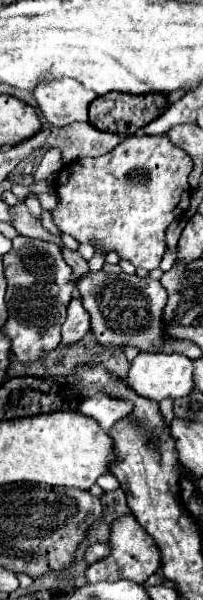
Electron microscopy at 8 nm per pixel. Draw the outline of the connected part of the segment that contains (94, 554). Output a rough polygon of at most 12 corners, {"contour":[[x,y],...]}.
{"contour":[[108,543],[88,547],[86,561],[92,565],[110,555]]}

